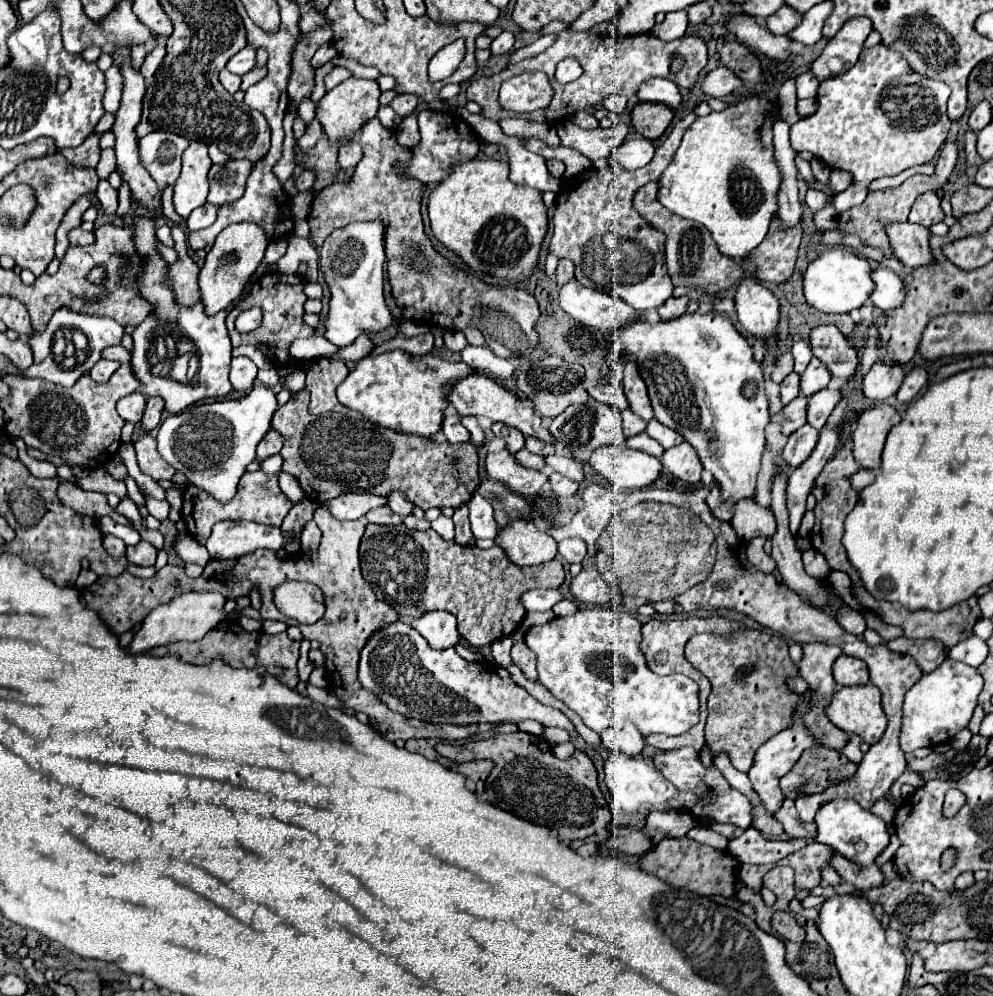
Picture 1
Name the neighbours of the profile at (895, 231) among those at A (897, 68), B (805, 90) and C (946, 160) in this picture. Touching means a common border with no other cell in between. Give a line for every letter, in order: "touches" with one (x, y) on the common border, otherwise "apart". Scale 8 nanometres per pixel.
A: apart
B: apart
C: touches (887, 234)

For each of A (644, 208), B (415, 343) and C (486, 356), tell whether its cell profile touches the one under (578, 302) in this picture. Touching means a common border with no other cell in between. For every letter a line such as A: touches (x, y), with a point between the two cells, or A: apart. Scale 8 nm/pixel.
A: apart
B: apart
C: apart

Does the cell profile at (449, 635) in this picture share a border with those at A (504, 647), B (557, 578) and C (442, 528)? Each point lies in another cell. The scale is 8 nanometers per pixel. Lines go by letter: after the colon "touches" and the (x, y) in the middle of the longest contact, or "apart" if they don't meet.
A: apart
B: touches (444, 610)
C: apart

